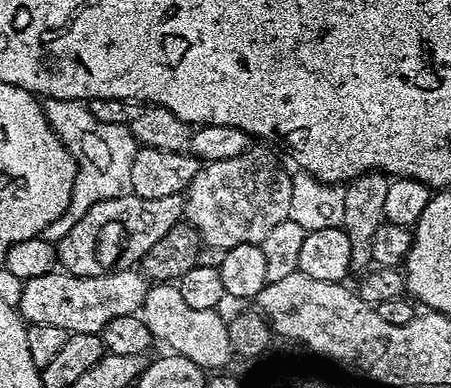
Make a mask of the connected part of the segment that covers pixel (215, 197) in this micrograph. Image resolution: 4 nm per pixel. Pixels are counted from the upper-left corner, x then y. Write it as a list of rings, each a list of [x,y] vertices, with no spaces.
[[[252,144],[238,156],[230,156],[228,160],[203,163],[188,185],[183,195],[184,218],[188,225],[199,231],[201,239],[207,245],[217,245],[218,248],[229,250],[238,244],[263,244],[273,228],[289,221],[292,174],[280,163],[279,156],[264,146],[267,145]]]

